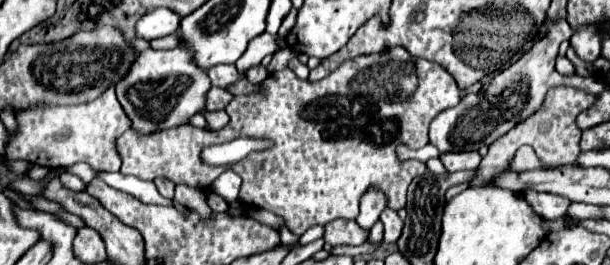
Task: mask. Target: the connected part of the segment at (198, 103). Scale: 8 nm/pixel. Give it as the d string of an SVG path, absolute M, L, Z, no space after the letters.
M145 50L133 62L129 74L117 86L117 100L131 120L131 128L137 134L151 134L169 130L179 124L189 124L189 118L203 110L205 94L211 82L205 70L195 66L191 50Z

